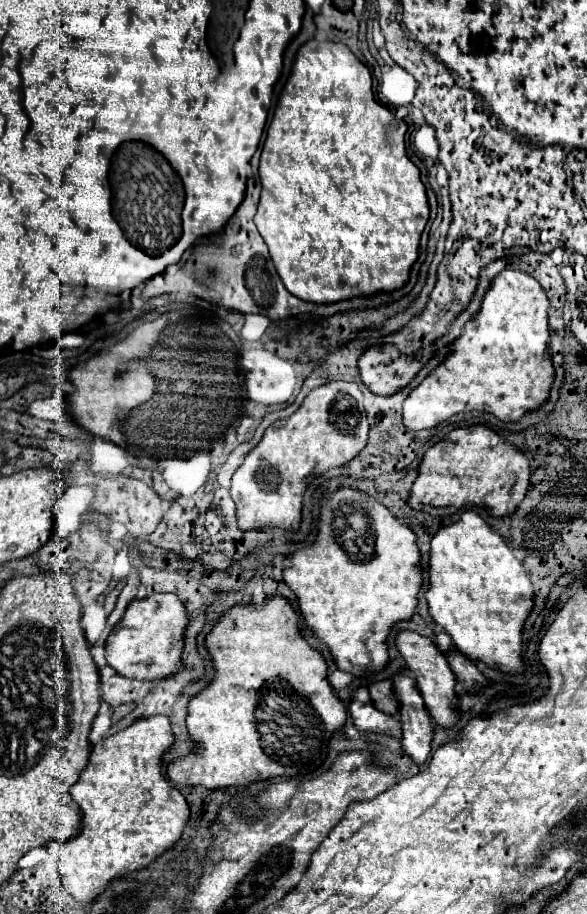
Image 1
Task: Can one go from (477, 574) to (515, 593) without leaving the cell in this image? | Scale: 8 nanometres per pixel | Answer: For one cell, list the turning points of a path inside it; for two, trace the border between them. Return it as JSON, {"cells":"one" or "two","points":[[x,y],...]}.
{"cells":"one","points":[[482,593],[511,589]]}

